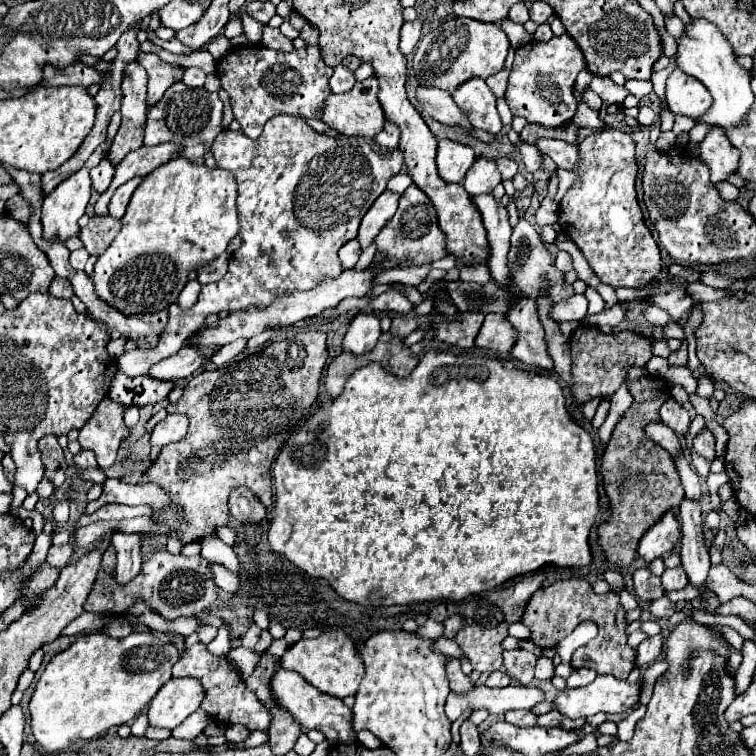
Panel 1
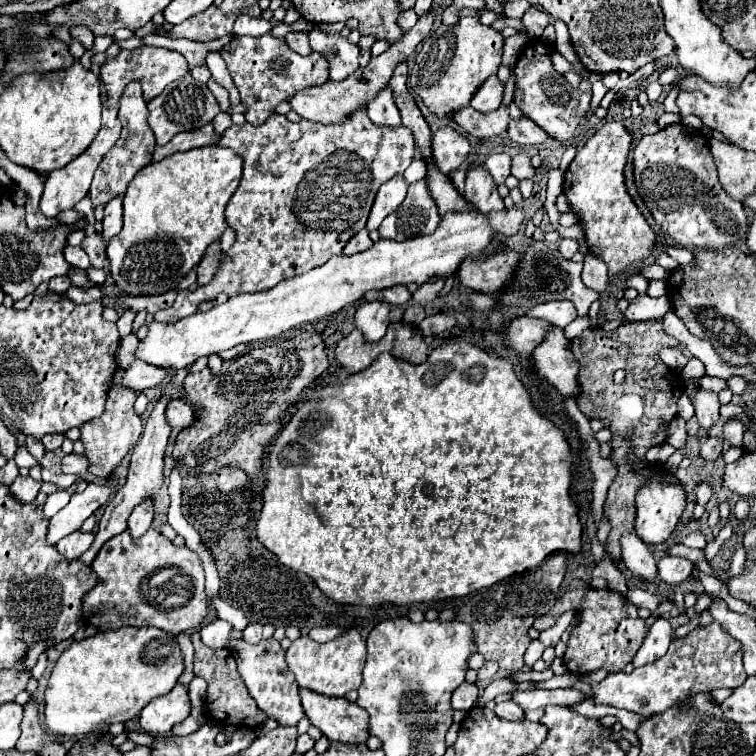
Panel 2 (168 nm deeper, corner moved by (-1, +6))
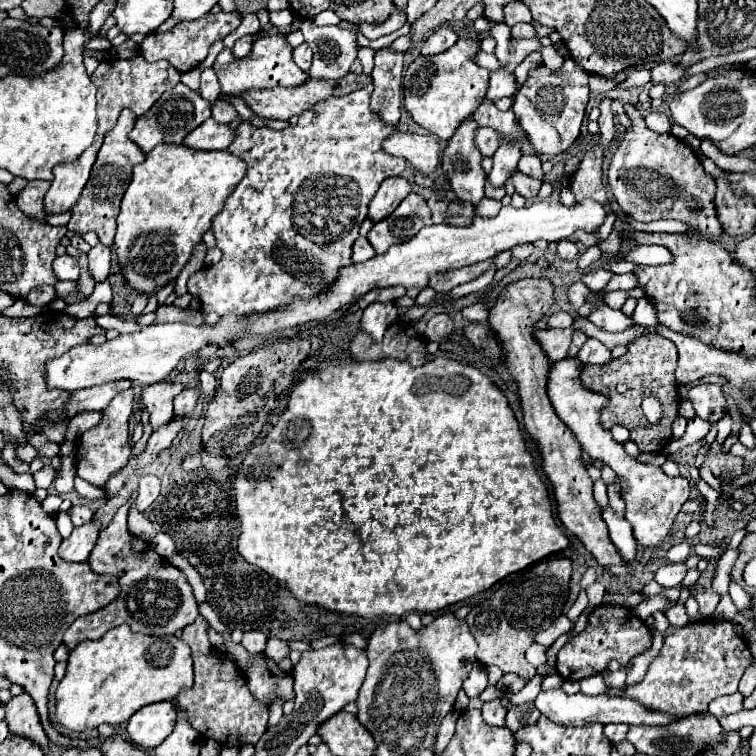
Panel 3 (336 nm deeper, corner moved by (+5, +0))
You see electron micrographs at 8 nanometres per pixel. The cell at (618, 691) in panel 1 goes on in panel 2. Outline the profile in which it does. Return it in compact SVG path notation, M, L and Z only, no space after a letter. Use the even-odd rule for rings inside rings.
M713 621L709 627L693 629L683 639L673 639L667 655L655 663L637 667L631 673L609 673L601 683L591 687L591 701L595 705L613 705L647 717L661 713L679 701L687 701L699 691L735 689L743 685L745 679L747 673L743 669L741 643Z

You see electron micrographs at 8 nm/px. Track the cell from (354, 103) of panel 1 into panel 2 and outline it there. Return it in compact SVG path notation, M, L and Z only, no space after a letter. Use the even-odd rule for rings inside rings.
M433 11L425 13L423 17L419 17L417 25L413 29L409 29L401 41L393 43L385 53L381 53L379 57L373 57L369 61L367 67L363 69L357 69L351 77L335 83L335 81L327 81L319 87L307 87L299 93L293 95L293 99L289 101L291 107L307 121L315 121L315 123L325 123L325 125L331 125L331 123L339 123L339 121L345 121L347 117L351 117L351 113L357 113L359 109L363 109L367 105L367 101L371 101L371 97L375 97L375 93L379 93L379 89L383 89L383 85L389 83L391 75L393 75L393 69L399 61L405 61L413 51L415 47L429 35L431 31L431 25L433 25Z

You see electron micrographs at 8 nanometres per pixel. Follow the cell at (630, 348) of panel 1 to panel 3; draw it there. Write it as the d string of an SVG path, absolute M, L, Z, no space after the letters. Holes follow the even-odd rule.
M649 333L633 341L627 347L627 353L619 359L613 359L609 365L585 365L581 373L581 381L587 389L611 397L609 407L605 407L601 413L601 425L605 429L611 429L613 425L623 425L625 429L629 429L631 441L635 441L641 451L659 453L671 439L671 425L677 417L677 409L681 401L677 391L675 367L677 367L675 345L665 337ZM649 395L657 397L665 407L665 417L657 425L651 425L641 411L641 401L643 397Z

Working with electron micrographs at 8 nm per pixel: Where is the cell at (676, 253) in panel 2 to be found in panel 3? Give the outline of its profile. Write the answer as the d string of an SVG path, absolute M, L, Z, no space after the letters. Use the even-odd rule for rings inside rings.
M641 245L641 247L633 247L631 251L627 251L623 259L637 263L637 265L663 265L671 261L673 255L669 253L669 249L659 247L659 245Z

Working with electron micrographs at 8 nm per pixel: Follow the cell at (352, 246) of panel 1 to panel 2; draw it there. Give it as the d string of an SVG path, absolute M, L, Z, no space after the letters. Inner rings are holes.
M363 229L363 231L359 231L355 237L351 237L351 241L345 245L345 249L343 249L343 255L353 255L353 253L359 253L359 251L365 251L365 249L369 249L373 245L373 241L369 239L369 235L367 235L367 231Z

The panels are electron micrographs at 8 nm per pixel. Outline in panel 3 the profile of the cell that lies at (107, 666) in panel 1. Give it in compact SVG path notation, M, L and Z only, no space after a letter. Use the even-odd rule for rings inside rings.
M119 625L101 639L83 641L69 653L67 675L57 687L57 721L69 731L93 731L101 723L119 725L141 707L171 701L181 689L193 687L191 649L177 637L133 633Z

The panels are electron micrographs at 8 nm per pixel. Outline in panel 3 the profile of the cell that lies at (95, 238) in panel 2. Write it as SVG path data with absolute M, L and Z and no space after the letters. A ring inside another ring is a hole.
M81 253L81 255L77 257L77 261L79 261L79 267L81 267L81 275L79 275L79 279L77 279L77 289L79 289L79 293L77 293L77 295L69 295L69 297L65 299L67 305L85 301L85 299L93 293L93 287L95 287L95 281L93 281L93 277L91 277L89 271L87 271L87 255Z

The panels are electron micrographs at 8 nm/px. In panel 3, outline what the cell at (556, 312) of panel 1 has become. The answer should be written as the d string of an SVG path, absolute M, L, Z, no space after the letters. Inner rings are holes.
M559 311L559 313L555 313L555 315L549 319L549 327L567 329L567 327L571 327L571 323L573 323L573 317L571 317L569 313L565 313L565 311Z

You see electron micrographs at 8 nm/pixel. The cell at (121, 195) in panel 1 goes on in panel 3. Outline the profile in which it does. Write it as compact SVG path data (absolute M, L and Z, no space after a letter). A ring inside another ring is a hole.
M99 243L87 253L87 257L89 257L89 273L95 279L95 283L107 281L111 271L111 249Z

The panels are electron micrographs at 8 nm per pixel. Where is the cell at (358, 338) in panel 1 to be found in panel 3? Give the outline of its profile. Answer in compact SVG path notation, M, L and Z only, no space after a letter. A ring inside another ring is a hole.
M371 303L363 309L361 331L369 333L375 341L381 341L385 329L393 325L399 317L399 309L395 303Z

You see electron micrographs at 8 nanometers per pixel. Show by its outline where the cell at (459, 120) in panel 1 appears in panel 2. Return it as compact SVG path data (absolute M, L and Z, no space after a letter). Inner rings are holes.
M469 105L459 109L459 113L453 113L451 119L461 125L469 135L473 137L493 137L499 135L507 129L511 117L509 117L509 109L505 105L501 105L497 111L493 113L479 113L475 109L471 109Z

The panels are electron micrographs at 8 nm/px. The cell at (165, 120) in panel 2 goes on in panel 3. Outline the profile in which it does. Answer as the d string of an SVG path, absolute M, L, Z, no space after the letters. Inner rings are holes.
M179 83L171 91L165 91L161 99L145 115L137 117L135 127L129 133L129 139L137 143L145 153L149 153L159 143L183 143L183 139L209 117L211 117L211 103L205 101L199 93Z

